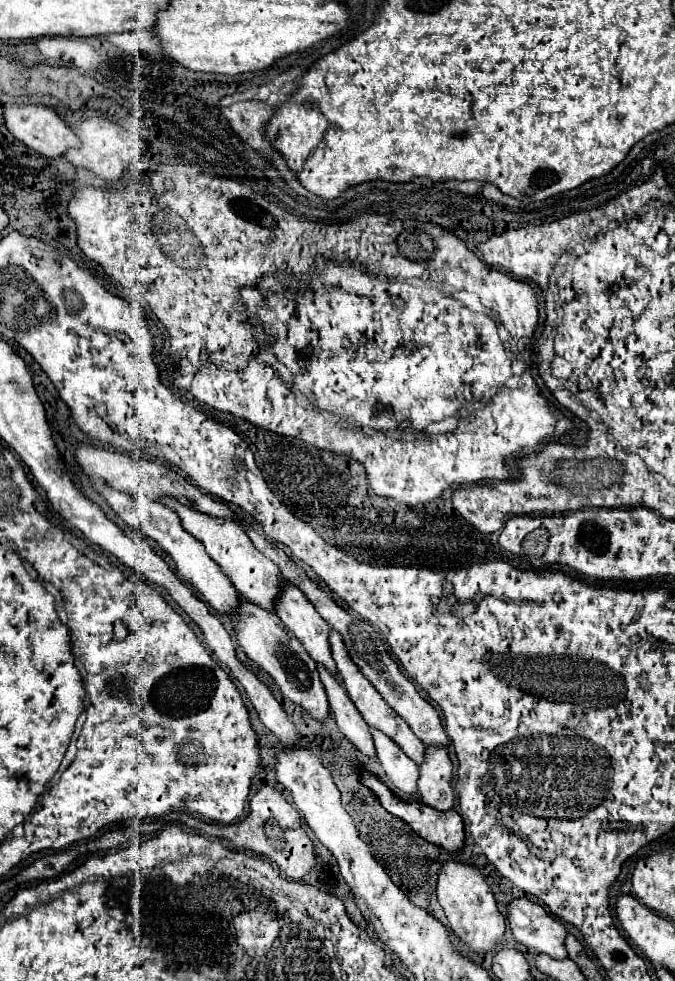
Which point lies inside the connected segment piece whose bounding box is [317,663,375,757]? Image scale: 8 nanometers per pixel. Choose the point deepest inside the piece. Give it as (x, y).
(350, 723)

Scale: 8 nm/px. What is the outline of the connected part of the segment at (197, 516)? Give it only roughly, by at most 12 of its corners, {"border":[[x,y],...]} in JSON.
{"border":[[175,501],[183,529],[245,599],[273,611],[283,575],[237,521]]}

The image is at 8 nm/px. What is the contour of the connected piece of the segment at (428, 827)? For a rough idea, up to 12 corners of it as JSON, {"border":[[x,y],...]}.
{"border":[[359,769],[361,783],[391,815],[425,841],[461,849],[463,821],[399,799],[377,775]]}

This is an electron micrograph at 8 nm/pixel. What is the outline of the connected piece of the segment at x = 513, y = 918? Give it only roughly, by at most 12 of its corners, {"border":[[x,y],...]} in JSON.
{"border":[[525,897],[507,905],[513,937],[553,959],[567,957],[565,925]]}

